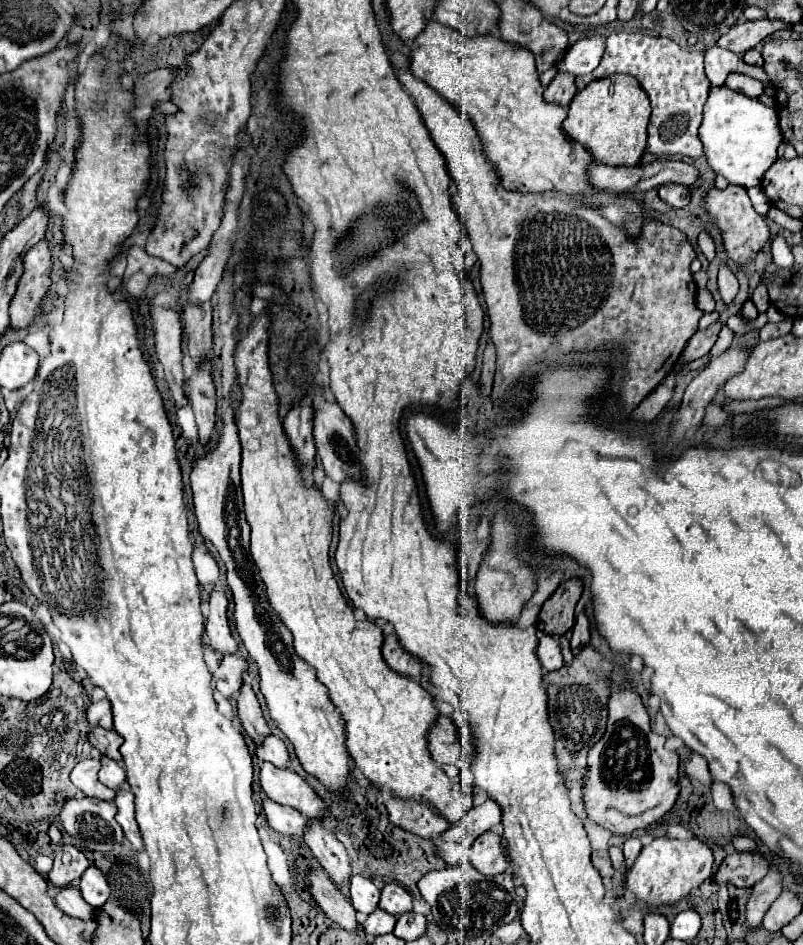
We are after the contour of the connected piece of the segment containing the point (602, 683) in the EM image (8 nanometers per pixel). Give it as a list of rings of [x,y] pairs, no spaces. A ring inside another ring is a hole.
[[[584,645],[580,655],[574,657],[570,665],[564,665],[558,671],[550,671],[544,675],[544,685],[548,693],[548,713],[556,739],[570,751],[590,749],[606,731],[608,719],[608,675],[612,663],[606,661],[594,647]]]

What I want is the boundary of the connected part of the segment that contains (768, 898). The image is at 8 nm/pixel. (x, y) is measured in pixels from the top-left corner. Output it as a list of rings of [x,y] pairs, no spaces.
[[[770,869],[768,875],[752,887],[752,895],[748,899],[748,915],[746,915],[746,923],[750,927],[758,927],[762,923],[764,913],[774,903],[774,899],[782,893],[782,889],[784,885],[778,869]]]

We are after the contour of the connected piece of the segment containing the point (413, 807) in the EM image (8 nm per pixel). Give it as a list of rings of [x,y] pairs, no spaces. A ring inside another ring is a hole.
[[[388,799],[386,811],[388,811],[388,819],[392,819],[396,827],[402,827],[404,831],[412,835],[420,835],[424,839],[436,839],[450,827],[446,819],[436,815],[432,807],[428,807],[426,803]]]

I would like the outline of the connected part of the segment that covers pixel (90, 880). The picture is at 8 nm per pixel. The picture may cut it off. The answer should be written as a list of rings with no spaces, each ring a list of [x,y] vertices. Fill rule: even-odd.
[[[90,865],[88,871],[84,871],[84,875],[80,877],[80,893],[82,893],[84,901],[90,903],[92,907],[102,907],[108,901],[110,887],[108,887],[102,871],[96,869],[94,865]]]

